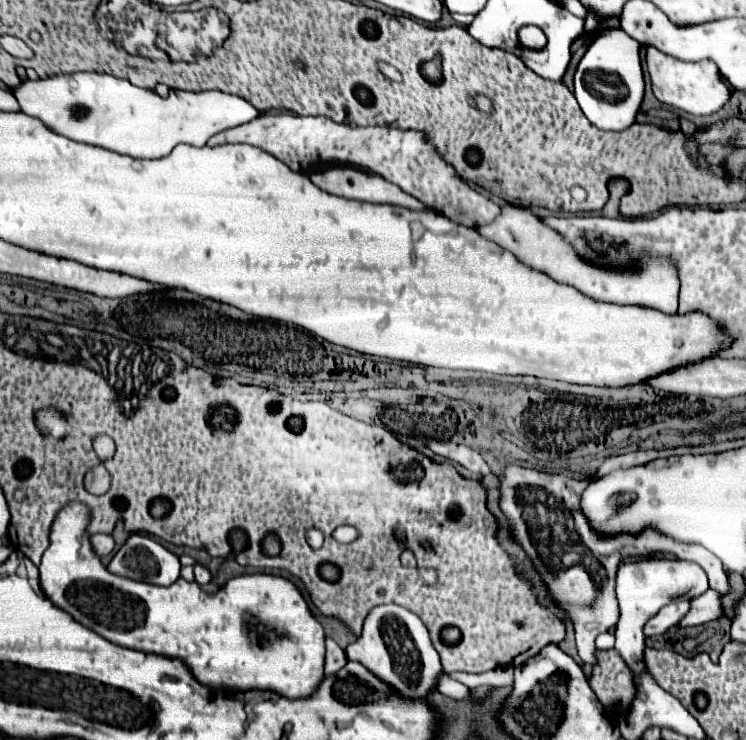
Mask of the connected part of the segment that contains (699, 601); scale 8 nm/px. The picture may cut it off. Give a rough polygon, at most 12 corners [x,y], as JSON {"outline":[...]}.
{"outline":[[707,590],[691,600],[679,628],[705,626],[725,614],[721,594]]}

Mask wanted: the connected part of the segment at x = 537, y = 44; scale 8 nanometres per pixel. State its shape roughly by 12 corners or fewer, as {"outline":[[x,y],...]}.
{"outline":[[535,26],[519,30],[519,40],[525,48],[547,44],[541,30]]}

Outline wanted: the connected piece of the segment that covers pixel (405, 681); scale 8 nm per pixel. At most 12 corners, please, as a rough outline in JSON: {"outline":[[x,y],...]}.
{"outline":[[373,608],[349,660],[403,696],[443,672],[421,618]]}

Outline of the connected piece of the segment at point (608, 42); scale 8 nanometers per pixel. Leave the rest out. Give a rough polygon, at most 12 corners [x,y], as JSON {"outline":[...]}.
{"outline":[[601,32],[573,93],[593,126],[633,126],[645,94],[639,42]]}

